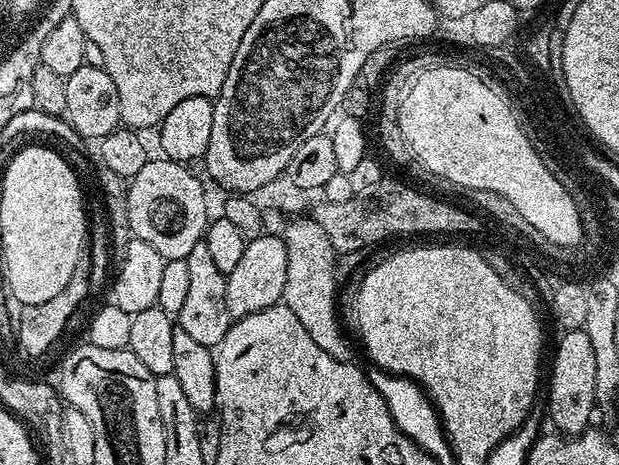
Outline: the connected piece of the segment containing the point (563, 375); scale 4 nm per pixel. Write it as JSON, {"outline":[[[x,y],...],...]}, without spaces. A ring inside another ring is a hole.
{"outline":[[[564,331],[559,335],[555,356],[551,359],[551,392],[547,395],[546,410],[551,410],[551,423],[556,432],[568,437],[580,435],[592,426],[591,414],[597,411],[594,395],[596,384],[596,358],[592,342],[585,331]]]}

